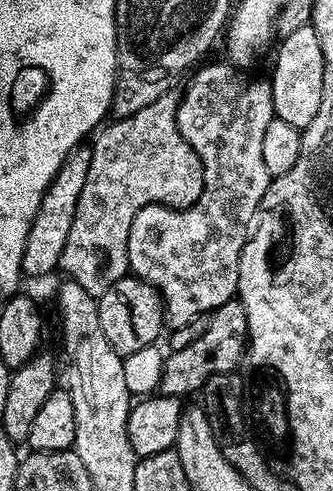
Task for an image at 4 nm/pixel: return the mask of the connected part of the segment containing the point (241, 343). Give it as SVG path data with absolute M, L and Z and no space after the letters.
M239 300L222 304L203 323L199 338L186 344L186 348L173 350L165 357L159 393L170 398L183 399L184 394L192 394L195 390L196 393L203 391L204 381L210 376L230 374L237 369L236 365L245 357L247 344L246 308Z

